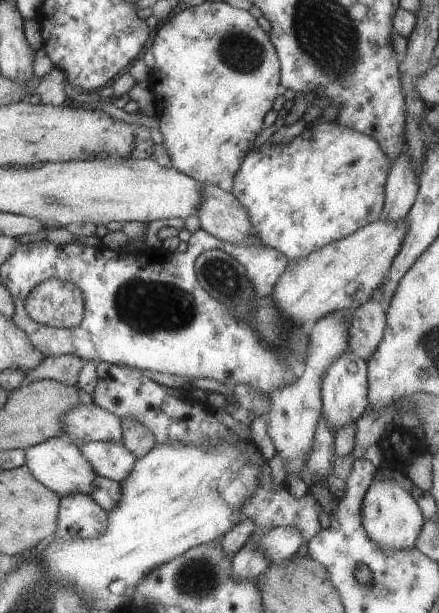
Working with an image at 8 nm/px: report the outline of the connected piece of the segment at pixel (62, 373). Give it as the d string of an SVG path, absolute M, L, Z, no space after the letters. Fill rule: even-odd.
M74 355L44 357L44 360L33 371L25 375L20 386L28 386L41 379L52 379L66 385L76 385L85 361Z

